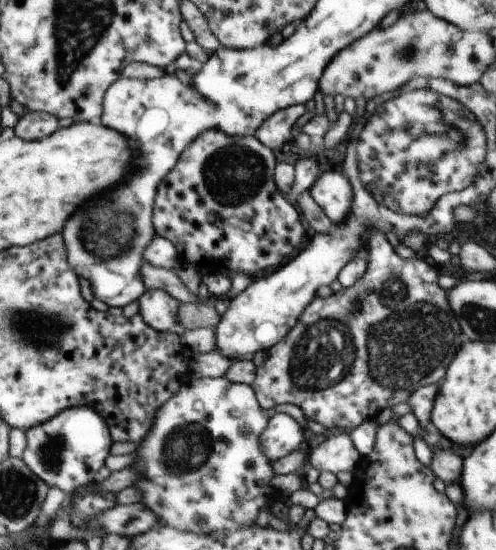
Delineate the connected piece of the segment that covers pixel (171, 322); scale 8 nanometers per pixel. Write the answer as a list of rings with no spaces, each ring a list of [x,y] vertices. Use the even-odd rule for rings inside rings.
[[[149,289],[139,303],[140,313],[145,317],[148,325],[152,325],[154,329],[158,329],[158,331],[182,331],[179,323],[182,303],[166,289]]]

